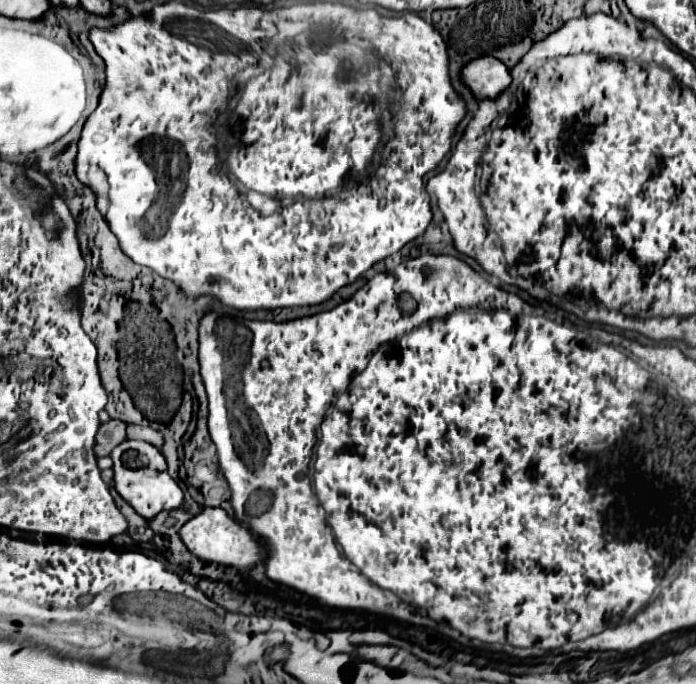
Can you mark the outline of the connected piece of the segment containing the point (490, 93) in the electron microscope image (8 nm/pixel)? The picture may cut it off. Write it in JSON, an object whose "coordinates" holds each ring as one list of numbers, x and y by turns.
{"coordinates":[[479,57,463,67,463,81,477,99,497,99,511,87,509,67,495,57]]}

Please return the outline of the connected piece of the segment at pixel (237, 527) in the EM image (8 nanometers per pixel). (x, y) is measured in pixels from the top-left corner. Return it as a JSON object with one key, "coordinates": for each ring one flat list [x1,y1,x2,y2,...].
{"coordinates":[[205,507,197,517,189,519,179,531,183,543,191,553,195,553,203,561,213,561,221,565,236,568,241,574,246,575,249,570,261,559,261,545,255,535,243,527,241,523,233,521,223,509]]}

